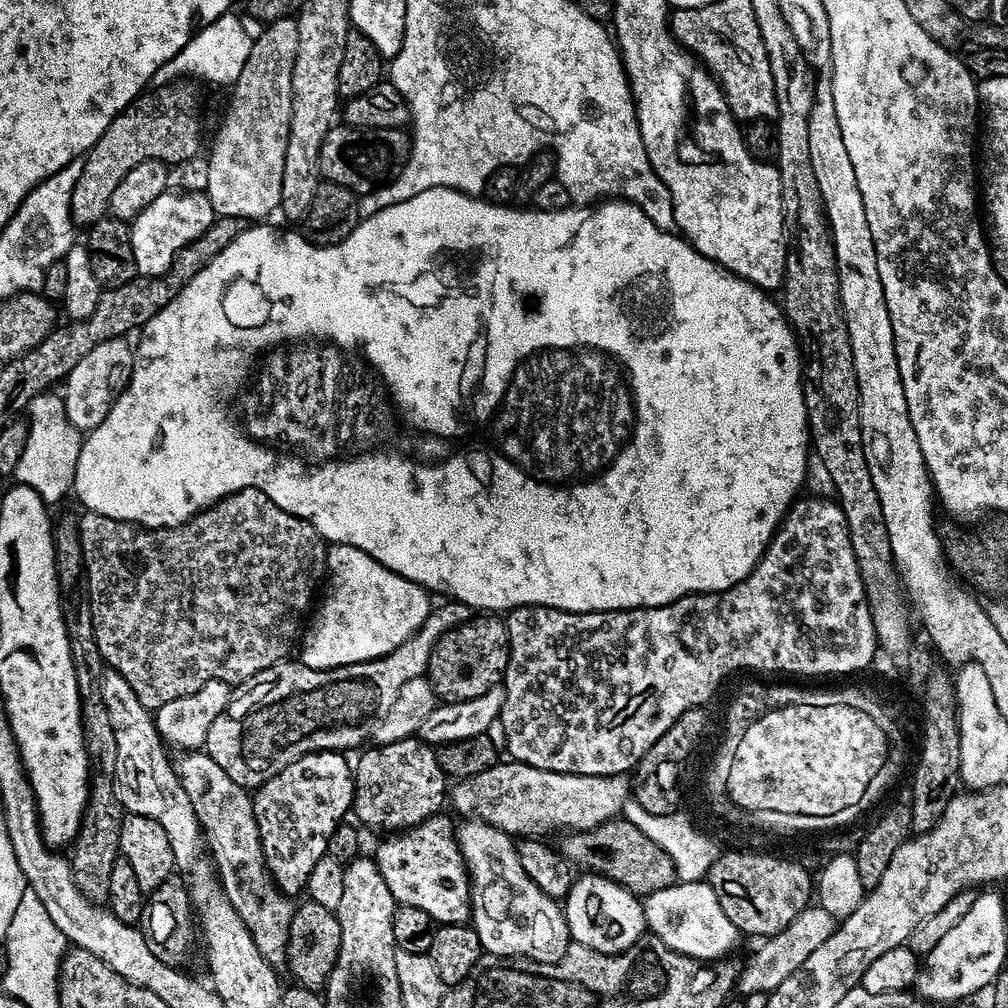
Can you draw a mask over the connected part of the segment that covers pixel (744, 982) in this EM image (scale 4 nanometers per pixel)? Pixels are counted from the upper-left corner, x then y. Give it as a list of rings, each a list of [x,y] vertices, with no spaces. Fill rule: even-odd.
[[[819,906],[803,908],[798,918],[794,918],[794,922],[786,926],[786,930],[767,937],[761,943],[764,945],[745,962],[744,969],[740,972],[741,993],[744,996],[755,992],[769,993],[782,986],[782,982],[786,982],[786,978],[790,978],[790,974],[794,974],[794,970],[798,970],[798,966],[802,966],[802,962],[806,962],[806,958],[814,954],[814,950],[825,947],[833,939],[837,927],[837,917],[824,908]]]

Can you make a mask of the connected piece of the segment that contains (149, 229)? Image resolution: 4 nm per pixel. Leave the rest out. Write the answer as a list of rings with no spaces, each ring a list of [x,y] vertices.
[[[163,192],[142,214],[131,221],[132,245],[136,271],[141,276],[157,276],[166,272],[177,254],[202,235],[214,221],[214,213],[203,192]]]

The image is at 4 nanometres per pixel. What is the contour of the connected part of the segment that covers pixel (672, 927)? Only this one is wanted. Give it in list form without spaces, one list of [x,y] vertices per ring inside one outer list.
[[[677,882],[669,888],[649,892],[643,897],[644,923],[651,935],[662,938],[675,952],[701,962],[716,962],[736,944],[736,927],[726,918],[718,898],[708,882]]]

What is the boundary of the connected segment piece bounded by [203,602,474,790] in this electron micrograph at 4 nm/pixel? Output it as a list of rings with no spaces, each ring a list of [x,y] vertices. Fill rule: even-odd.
[[[447,603],[441,608],[440,605],[433,607],[419,632],[415,632],[390,654],[379,656],[377,660],[314,670],[295,659],[288,658],[262,670],[239,689],[241,692],[237,691],[233,695],[228,701],[228,710],[218,714],[218,718],[214,718],[214,726],[210,726],[206,734],[203,751],[214,762],[218,762],[238,786],[255,790],[261,788],[270,778],[274,778],[274,774],[286,770],[290,762],[298,762],[298,758],[311,752],[335,752],[356,747],[359,749],[365,743],[363,740],[367,736],[369,739],[380,725],[380,721],[386,718],[390,706],[394,706],[394,702],[399,698],[402,686],[406,686],[410,678],[418,678],[427,673],[432,652],[438,641],[444,637],[444,633],[473,619],[473,609],[467,608],[465,604]]]

